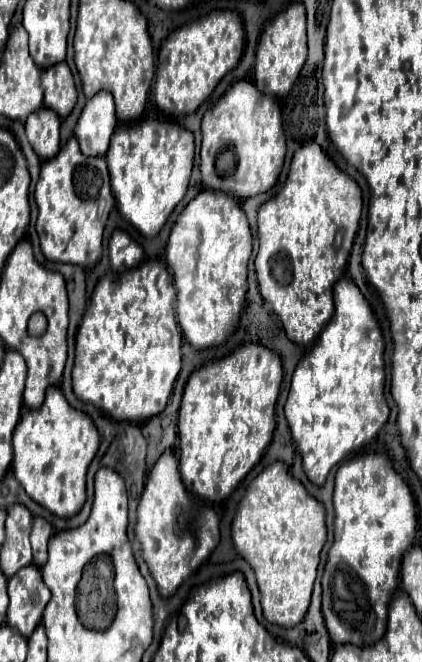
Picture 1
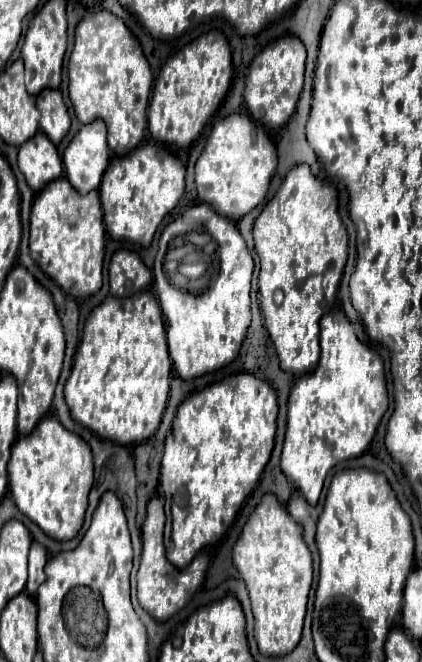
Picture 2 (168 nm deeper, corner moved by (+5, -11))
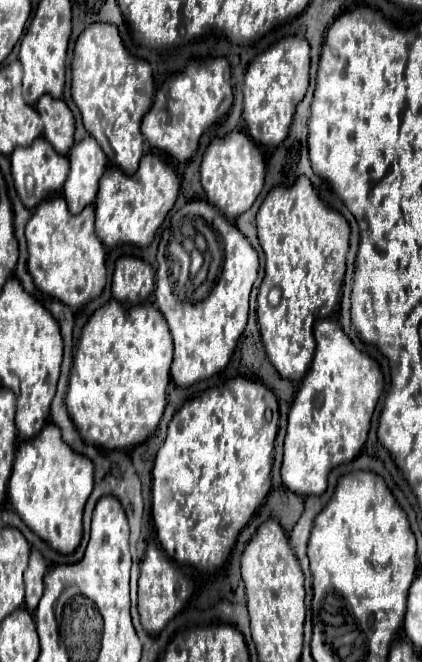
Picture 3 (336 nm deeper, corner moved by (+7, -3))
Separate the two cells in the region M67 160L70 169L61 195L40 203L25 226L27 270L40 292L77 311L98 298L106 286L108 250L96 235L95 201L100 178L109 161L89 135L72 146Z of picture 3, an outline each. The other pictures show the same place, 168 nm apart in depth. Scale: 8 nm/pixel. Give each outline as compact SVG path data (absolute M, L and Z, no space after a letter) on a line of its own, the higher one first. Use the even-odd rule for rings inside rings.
M89 135L72 146L67 160L70 169L61 197L67 201L69 212L77 215L86 206L95 205L99 181L109 161L98 142Z
M61 195L45 200L35 208L25 226L27 243L27 270L36 288L44 295L59 300L73 310L79 310L90 301L98 298L106 286L106 256L108 250L101 244L95 231L95 205L86 206L77 215L69 212L67 201Z

